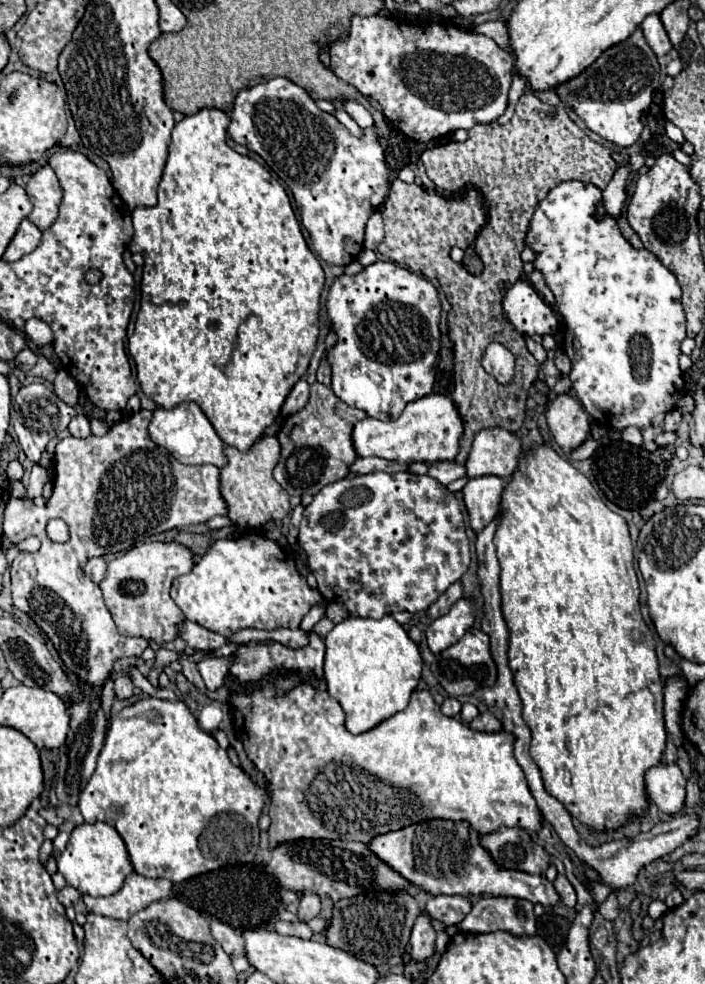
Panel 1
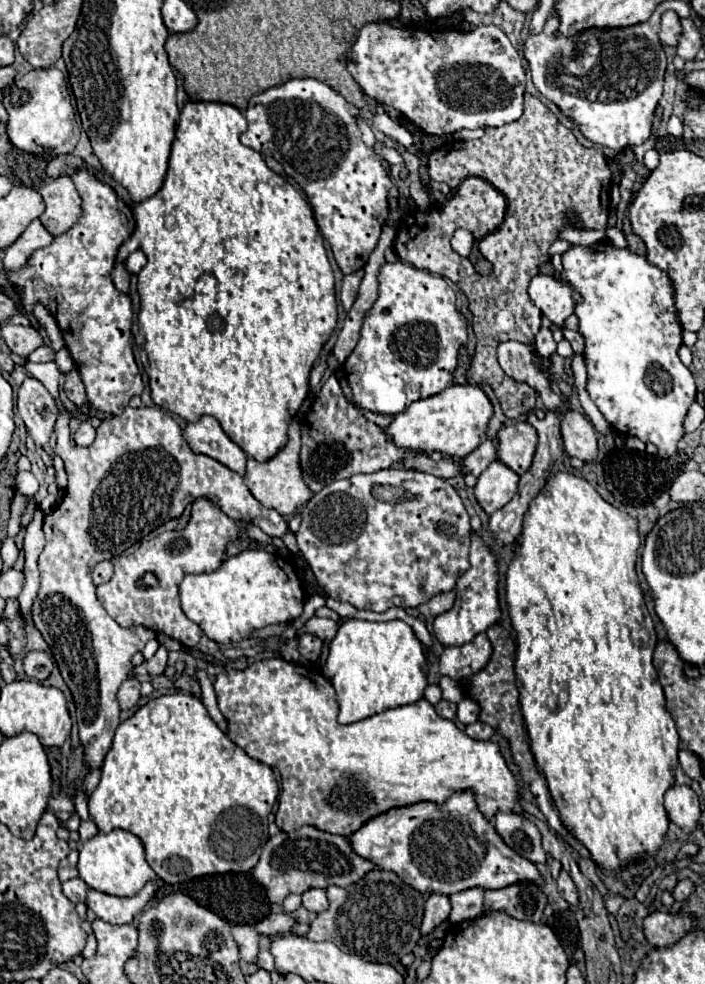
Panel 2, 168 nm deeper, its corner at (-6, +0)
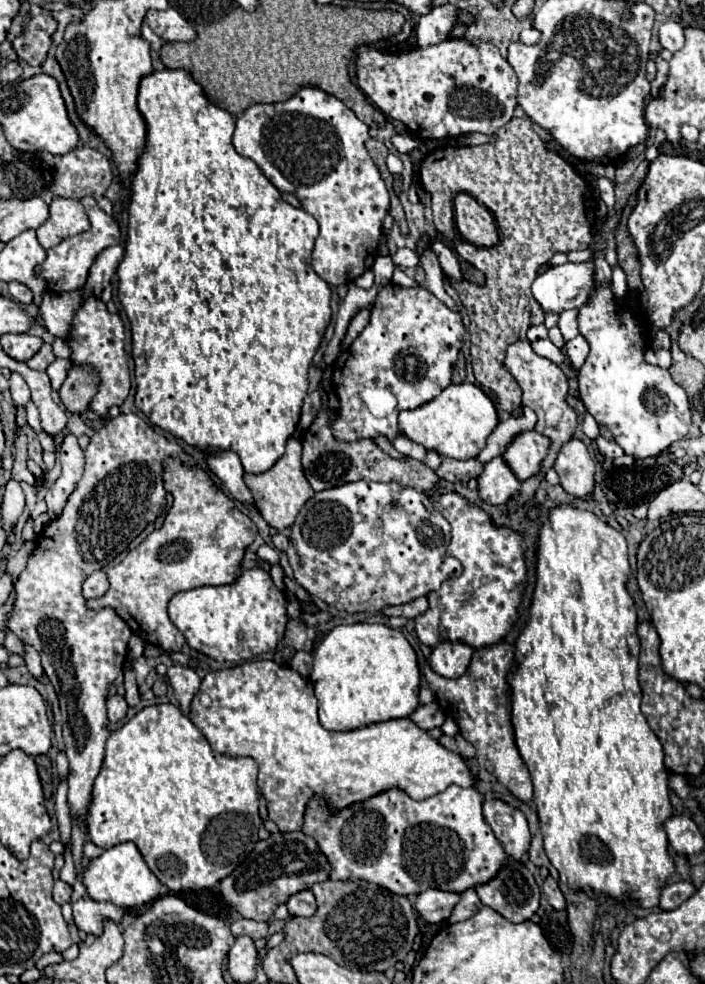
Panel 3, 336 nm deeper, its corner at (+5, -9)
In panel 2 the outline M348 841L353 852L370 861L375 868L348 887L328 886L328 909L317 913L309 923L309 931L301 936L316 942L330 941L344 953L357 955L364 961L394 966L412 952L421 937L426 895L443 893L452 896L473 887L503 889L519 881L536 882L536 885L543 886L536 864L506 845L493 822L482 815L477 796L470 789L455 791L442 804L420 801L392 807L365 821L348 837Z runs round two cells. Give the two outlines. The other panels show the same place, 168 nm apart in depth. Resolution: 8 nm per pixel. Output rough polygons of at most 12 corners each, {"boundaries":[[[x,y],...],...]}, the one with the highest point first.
{"boundaries":[[[470,789],[371,817],[357,856],[420,894],[543,878]],[[374,868],[328,886],[302,938],[392,966],[421,937],[425,895]]]}

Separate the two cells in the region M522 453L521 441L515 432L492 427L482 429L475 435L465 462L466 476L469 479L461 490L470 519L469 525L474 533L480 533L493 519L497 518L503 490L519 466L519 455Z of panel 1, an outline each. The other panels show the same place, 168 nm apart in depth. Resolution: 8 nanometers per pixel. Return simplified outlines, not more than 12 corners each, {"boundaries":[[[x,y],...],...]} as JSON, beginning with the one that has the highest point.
{"boundaries":[[[499,427],[475,435],[466,476],[509,481],[519,466],[521,441]],[[468,479],[464,506],[478,534],[497,518],[507,480]]]}

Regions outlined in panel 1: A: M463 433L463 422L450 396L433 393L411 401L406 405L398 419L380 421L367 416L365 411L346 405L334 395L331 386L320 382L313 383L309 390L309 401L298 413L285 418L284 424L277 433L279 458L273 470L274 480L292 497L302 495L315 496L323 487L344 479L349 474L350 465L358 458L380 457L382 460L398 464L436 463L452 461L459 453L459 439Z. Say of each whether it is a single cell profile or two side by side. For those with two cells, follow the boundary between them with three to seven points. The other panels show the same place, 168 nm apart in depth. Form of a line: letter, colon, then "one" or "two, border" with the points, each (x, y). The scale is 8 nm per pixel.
A: two, border (367, 416), (358, 420), (351, 430), (353, 448), (359, 457)

